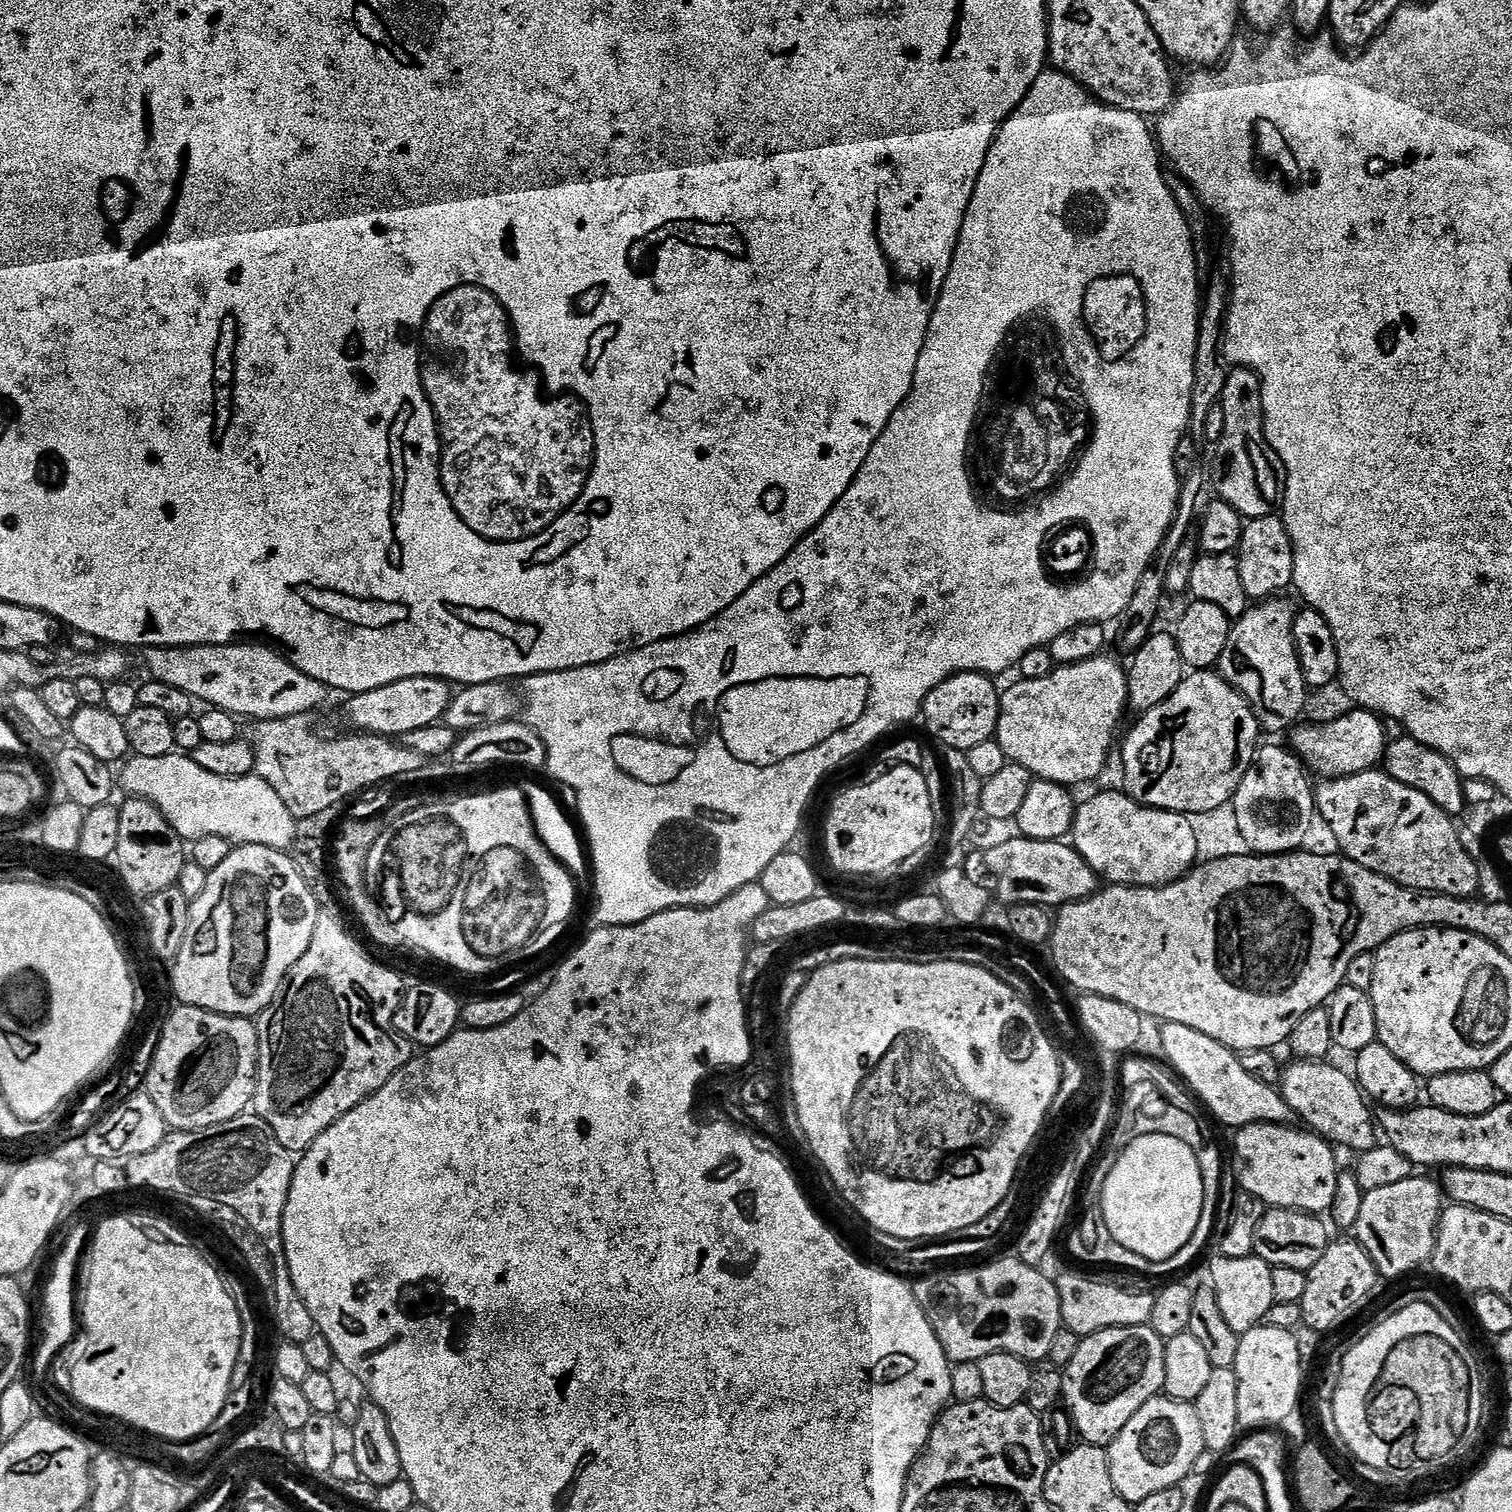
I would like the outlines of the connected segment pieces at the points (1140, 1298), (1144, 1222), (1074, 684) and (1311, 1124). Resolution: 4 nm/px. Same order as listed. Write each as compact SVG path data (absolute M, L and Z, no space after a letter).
M1068 1272L1065 1276L1055 1277L1058 1298L1062 1306L1063 1327L1069 1328L1081 1338L1092 1336L1107 1328L1129 1328L1148 1324L1154 1314L1155 1295L1148 1292L1131 1292L1128 1288L1119 1288L1116 1284L1107 1284L1104 1280L1091 1280L1088 1276L1079 1276Z
M1170 1134L1137 1136L1128 1140L1126 1150L1122 1150L1118 1162L1114 1162L1114 1170L1110 1170L1104 1188L1098 1193L1099 1215L1111 1239L1138 1254L1141 1261L1153 1260L1160 1266L1174 1258L1191 1241L1202 1216L1205 1191L1206 1181L1204 1171L1199 1168L1197 1149L1186 1146L1186 1142L1178 1142L1178 1138L1170 1138Z
M1101 654L1086 662L1062 664L1052 669L1046 678L1017 679L1016 684L1000 693L1000 717L994 739L1006 750L1009 761L1026 766L1037 780L1073 786L1088 784L1104 772L1112 743L1116 740L1116 727L1124 716L1128 703L1128 674L1125 665L1109 654Z
M1296 1060L1282 1072L1282 1091L1286 1102L1296 1111L1297 1117L1311 1131L1323 1136L1329 1144L1349 1148L1352 1154L1368 1152L1378 1144L1378 1124L1373 1109L1359 1084L1332 1062Z

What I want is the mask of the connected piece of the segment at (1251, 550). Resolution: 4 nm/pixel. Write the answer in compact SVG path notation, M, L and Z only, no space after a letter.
M1273 514L1248 520L1242 530L1236 561L1238 574L1242 574L1242 590L1246 590L1249 601L1263 602L1287 593L1284 591L1293 587L1294 550L1283 515Z

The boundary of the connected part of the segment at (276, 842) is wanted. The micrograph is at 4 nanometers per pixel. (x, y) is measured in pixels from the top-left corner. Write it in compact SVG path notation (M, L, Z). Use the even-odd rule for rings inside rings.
M180 752L160 758L131 757L124 766L118 772L119 787L121 784L129 797L152 803L184 842L213 836L231 840L236 846L261 844L281 850L293 847L297 819L286 810L286 802L278 798L274 786L260 776L221 778Z

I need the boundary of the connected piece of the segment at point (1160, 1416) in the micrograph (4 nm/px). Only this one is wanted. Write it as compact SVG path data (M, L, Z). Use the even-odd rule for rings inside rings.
M1163 1394L1155 1396L1107 1445L1114 1490L1118 1490L1126 1503L1135 1506L1158 1490L1183 1485L1183 1480L1192 1476L1194 1462L1204 1450L1202 1425L1198 1422L1195 1403L1170 1400Z

